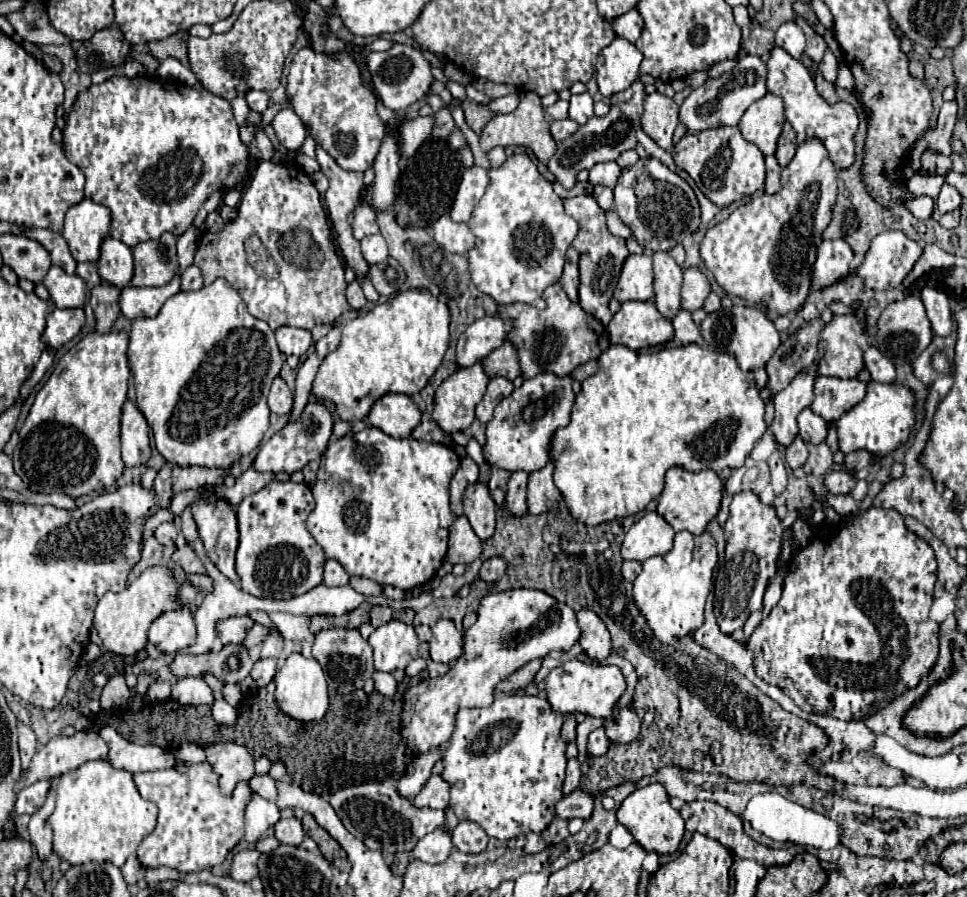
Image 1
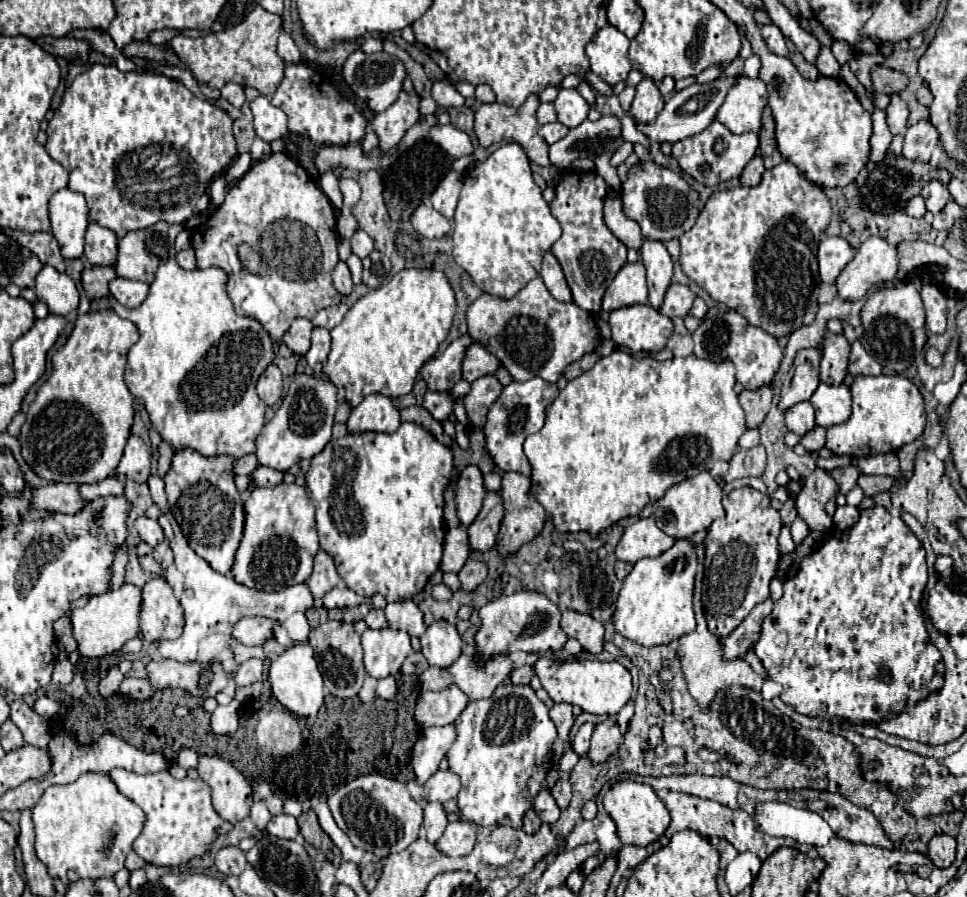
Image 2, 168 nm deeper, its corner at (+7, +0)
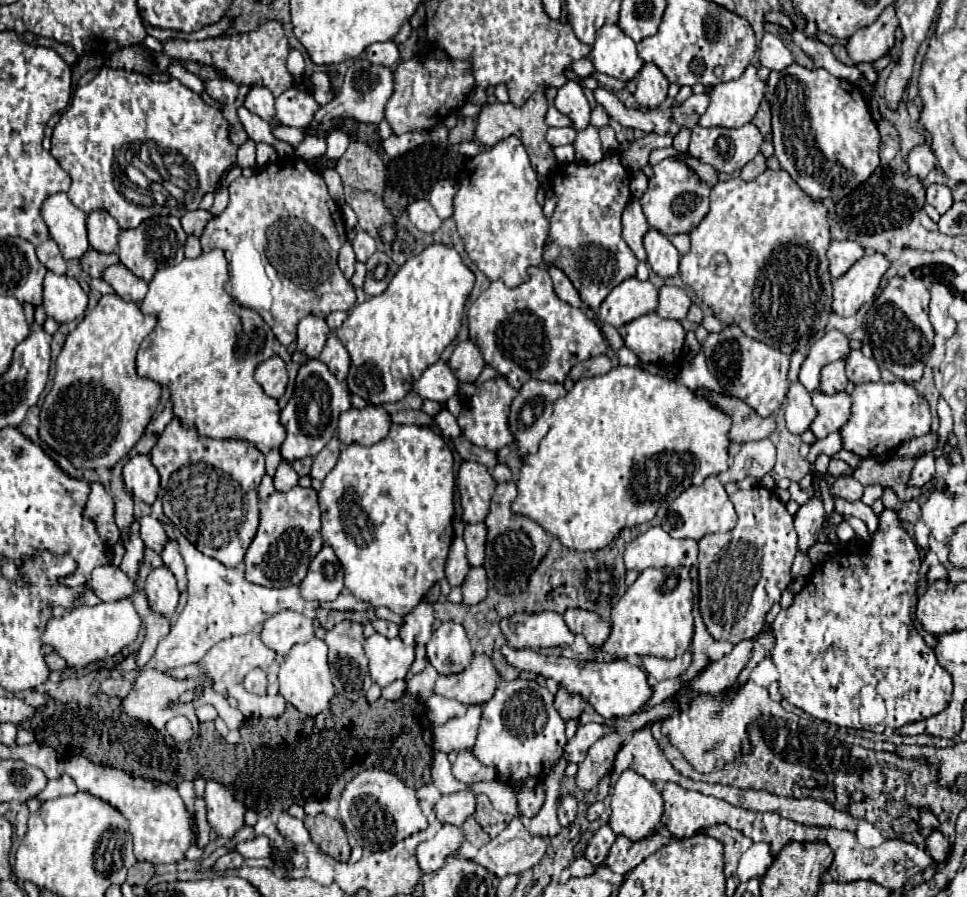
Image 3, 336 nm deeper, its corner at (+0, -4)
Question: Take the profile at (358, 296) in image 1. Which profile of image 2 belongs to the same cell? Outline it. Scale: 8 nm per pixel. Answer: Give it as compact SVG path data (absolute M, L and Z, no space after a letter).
M338 261L334 271L332 271L332 281L334 281L334 287L342 293L342 295L350 295L352 291L352 279L350 279L350 271L348 271L348 265L344 261Z

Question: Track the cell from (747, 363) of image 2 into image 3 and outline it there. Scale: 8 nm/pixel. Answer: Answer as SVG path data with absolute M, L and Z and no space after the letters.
M725 325L719 333L709 333L709 337L701 343L701 349L707 357L709 371L715 375L727 395L743 399L761 417L769 417L779 411L789 389L787 353L781 353L753 337L747 337L739 325Z

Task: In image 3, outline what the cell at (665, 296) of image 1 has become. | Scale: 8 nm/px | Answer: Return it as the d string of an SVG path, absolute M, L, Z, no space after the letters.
M651 229L645 235L643 243L645 243L645 249L647 249L647 261L649 261L651 269L661 279L677 275L677 271L679 271L679 253L665 235Z

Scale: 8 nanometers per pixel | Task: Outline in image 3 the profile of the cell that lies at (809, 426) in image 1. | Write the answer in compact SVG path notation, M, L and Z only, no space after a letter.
M799 381L791 383L787 393L787 407L785 407L787 429L795 435L801 435L811 427L815 417L817 417L817 409L811 403L811 395L805 391L805 387L801 387Z

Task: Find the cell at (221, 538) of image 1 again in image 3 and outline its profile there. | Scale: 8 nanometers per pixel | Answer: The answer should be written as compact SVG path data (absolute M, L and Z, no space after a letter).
M173 419L165 431L161 433L159 443L151 449L151 461L161 475L161 491L163 491L163 511L175 523L175 527L203 553L209 555L225 567L237 567L259 525L259 509L257 509L257 491L261 477L265 475L265 457L251 445L235 439L201 439L197 431L183 429L177 419Z

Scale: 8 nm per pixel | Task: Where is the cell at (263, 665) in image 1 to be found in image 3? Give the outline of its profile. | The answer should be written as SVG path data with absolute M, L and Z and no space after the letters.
M257 667L253 671L249 671L243 679L243 687L245 691L249 693L255 693L255 695L265 695L265 685L267 685L267 679L265 679L265 669Z

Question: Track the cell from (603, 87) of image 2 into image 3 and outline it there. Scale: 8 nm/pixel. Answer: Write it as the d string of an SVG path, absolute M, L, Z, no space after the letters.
M581 59L581 61L575 61L573 65L571 65L571 69L581 77L581 79L585 79L585 77L591 77L593 73L595 73L595 69L593 69L593 63L589 61L589 59Z

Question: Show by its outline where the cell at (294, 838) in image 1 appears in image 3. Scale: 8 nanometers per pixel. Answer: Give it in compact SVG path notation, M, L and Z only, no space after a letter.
M283 813L283 815L279 817L277 829L279 829L279 833L281 833L285 839L289 839L289 841L295 843L295 845L303 845L303 843L309 841L309 831L305 829L303 821L301 821L301 819L295 819L295 817L289 817L287 813Z

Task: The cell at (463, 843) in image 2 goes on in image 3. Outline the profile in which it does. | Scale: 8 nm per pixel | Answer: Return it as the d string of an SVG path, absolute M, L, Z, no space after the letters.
M445 824L433 839L417 847L417 863L425 873L433 873L445 863L447 857L455 855L463 843L463 831L459 827Z

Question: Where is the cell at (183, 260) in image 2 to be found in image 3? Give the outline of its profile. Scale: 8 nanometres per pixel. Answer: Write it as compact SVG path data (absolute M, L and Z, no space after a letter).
M187 237L187 243L185 243L185 257L187 259L195 259L201 255L201 245L199 245L199 239L197 237Z

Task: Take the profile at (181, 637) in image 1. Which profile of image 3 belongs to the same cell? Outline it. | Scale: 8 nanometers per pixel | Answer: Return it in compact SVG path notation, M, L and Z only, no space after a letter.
M157 567L149 573L145 583L145 593L147 593L149 609L153 613L163 615L165 619L177 613L179 589L177 589L175 575L167 567Z

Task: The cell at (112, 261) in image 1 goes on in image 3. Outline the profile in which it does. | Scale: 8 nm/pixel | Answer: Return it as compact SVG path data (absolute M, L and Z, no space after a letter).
M95 211L87 217L87 231L89 231L89 245L93 251L99 253L115 253L119 243L121 229L117 221L107 211Z

